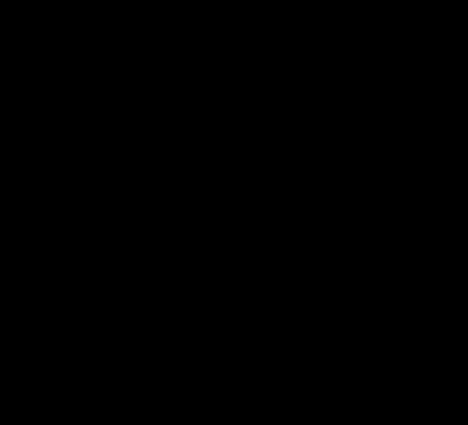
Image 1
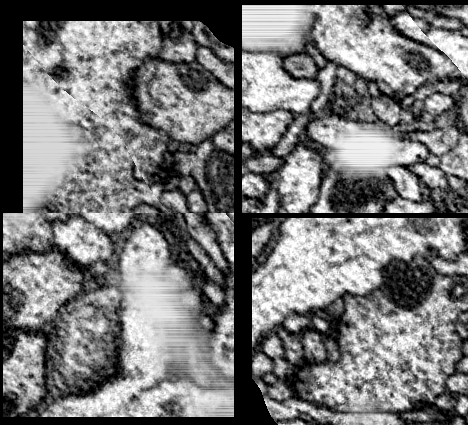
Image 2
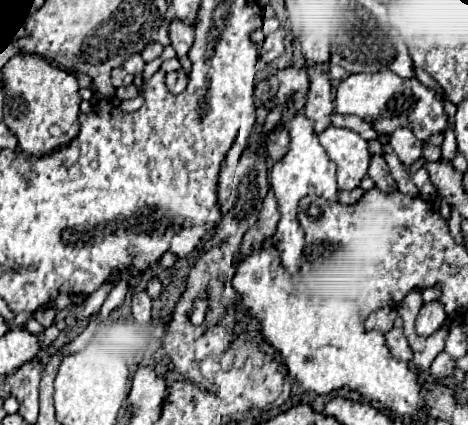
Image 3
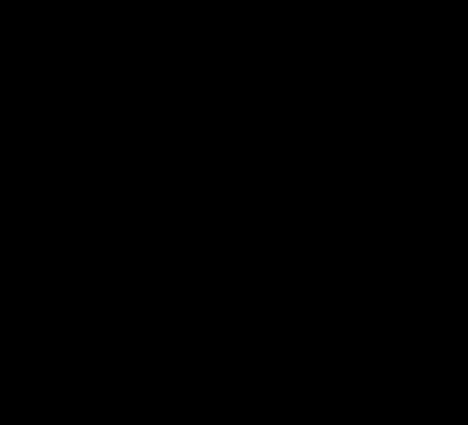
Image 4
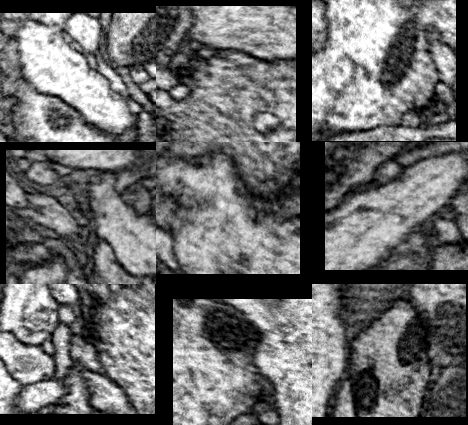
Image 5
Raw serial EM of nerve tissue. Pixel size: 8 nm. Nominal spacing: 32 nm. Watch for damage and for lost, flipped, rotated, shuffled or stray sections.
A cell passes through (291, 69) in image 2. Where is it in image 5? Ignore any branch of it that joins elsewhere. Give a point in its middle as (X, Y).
(140, 198)

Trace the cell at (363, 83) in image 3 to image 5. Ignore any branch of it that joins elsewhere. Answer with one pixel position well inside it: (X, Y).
(28, 309)

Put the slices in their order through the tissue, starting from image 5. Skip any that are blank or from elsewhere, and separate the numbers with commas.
5, 2, 3

